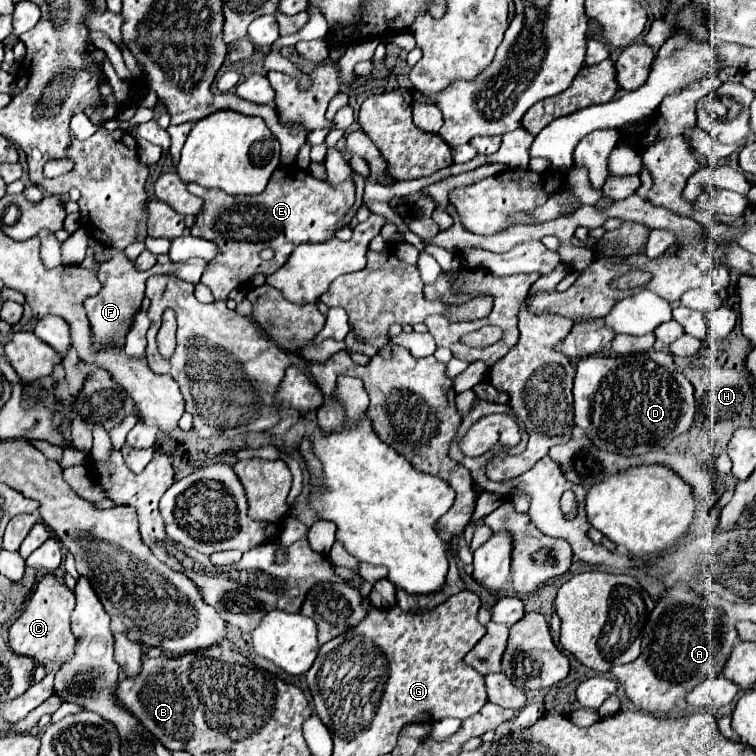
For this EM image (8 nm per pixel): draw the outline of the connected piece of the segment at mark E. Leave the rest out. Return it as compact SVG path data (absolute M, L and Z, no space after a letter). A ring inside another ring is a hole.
M280 166L274 170L266 190L256 196L230 196L222 190L202 188L194 182L188 184L188 190L204 200L204 210L196 216L192 234L212 240L218 246L216 258L208 262L200 280L212 290L216 300L228 300L228 294L240 284L244 286L256 272L266 276L274 274L298 244L314 244L332 238L336 234L336 222L348 212L356 198L352 180L332 186L326 180L310 176L308 170L294 166ZM264 248L274 250L272 260L260 258L260 250Z

